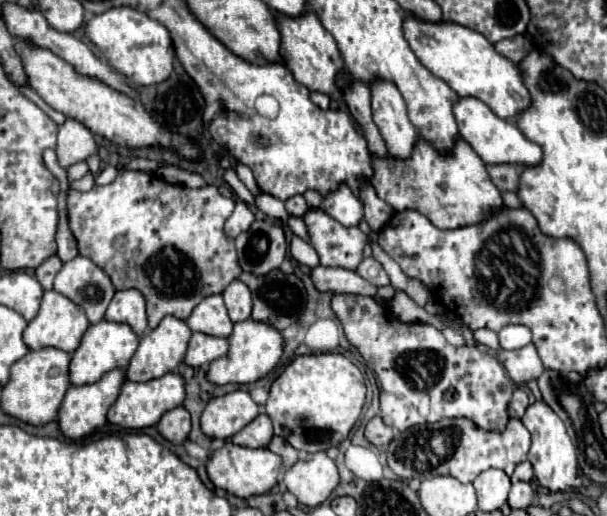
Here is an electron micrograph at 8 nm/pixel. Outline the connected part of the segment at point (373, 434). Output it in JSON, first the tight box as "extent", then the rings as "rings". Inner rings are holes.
{"extent":[365,416,395,448],"rings":[[[381,416],[371,418],[369,424],[367,424],[367,428],[365,428],[365,438],[367,438],[373,446],[377,446],[377,448],[385,448],[385,446],[393,440],[393,436],[395,436],[395,430],[393,430],[391,426],[387,426],[387,424],[381,420]]]}

